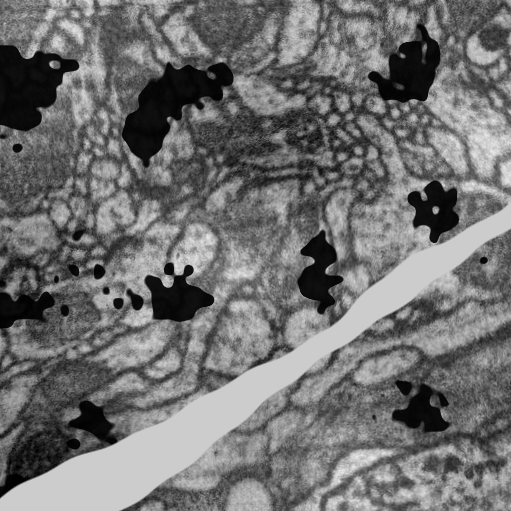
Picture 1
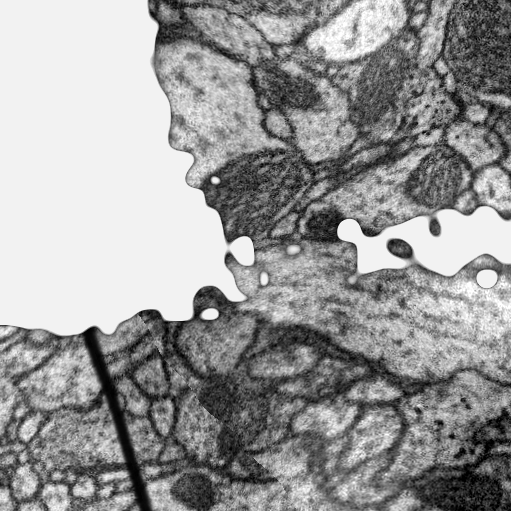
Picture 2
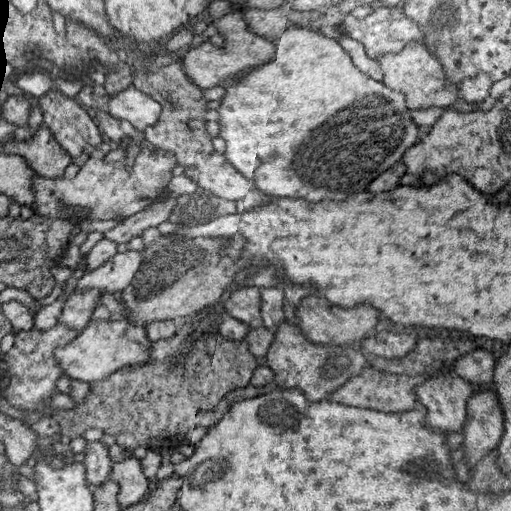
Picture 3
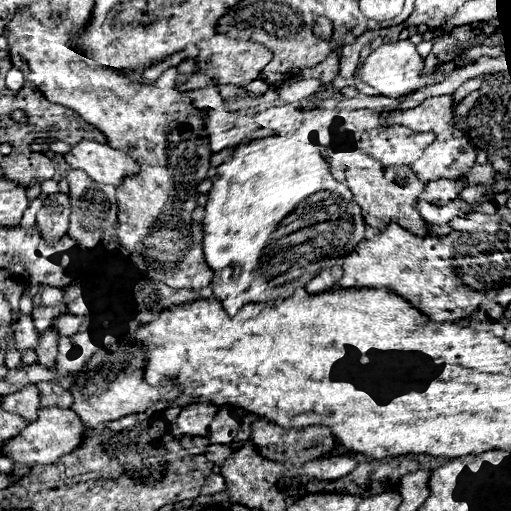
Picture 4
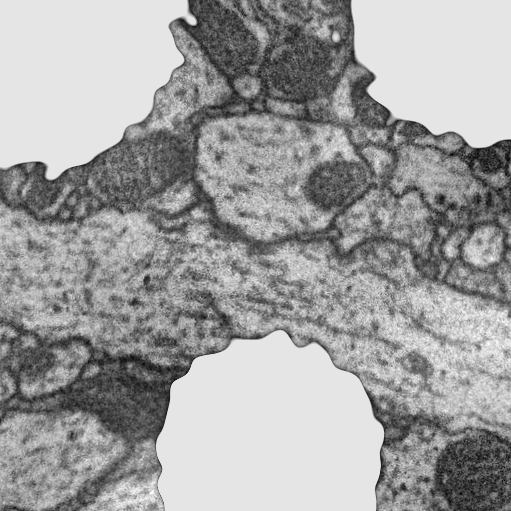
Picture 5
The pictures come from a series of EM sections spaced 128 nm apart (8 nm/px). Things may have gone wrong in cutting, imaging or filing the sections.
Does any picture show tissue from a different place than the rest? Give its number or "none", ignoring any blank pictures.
1

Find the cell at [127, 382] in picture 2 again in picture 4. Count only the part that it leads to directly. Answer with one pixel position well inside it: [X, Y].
[196, 446]

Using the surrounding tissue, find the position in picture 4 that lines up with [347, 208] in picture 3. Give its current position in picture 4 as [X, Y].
[286, 316]

